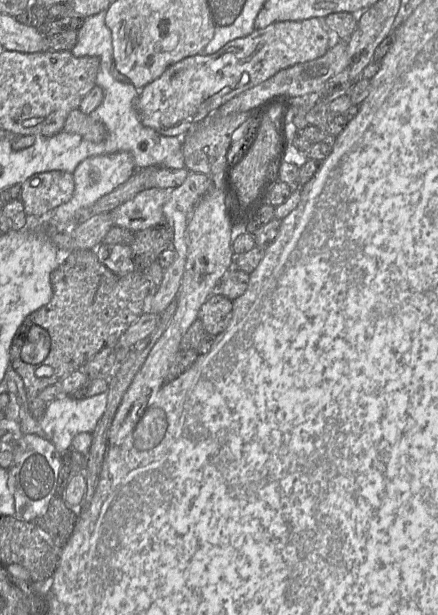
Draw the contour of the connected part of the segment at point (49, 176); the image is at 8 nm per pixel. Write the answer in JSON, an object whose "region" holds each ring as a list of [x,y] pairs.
{"region":[[[65,171],[35,174],[21,183],[21,197],[29,218],[40,218],[68,202],[74,193],[73,175]]]}

